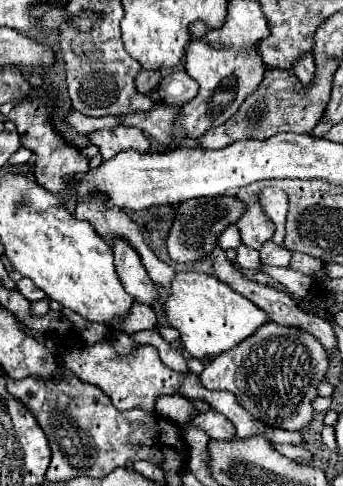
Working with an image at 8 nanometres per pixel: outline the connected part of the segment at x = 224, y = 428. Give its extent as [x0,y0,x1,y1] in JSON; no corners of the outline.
[190,410,236,440]

